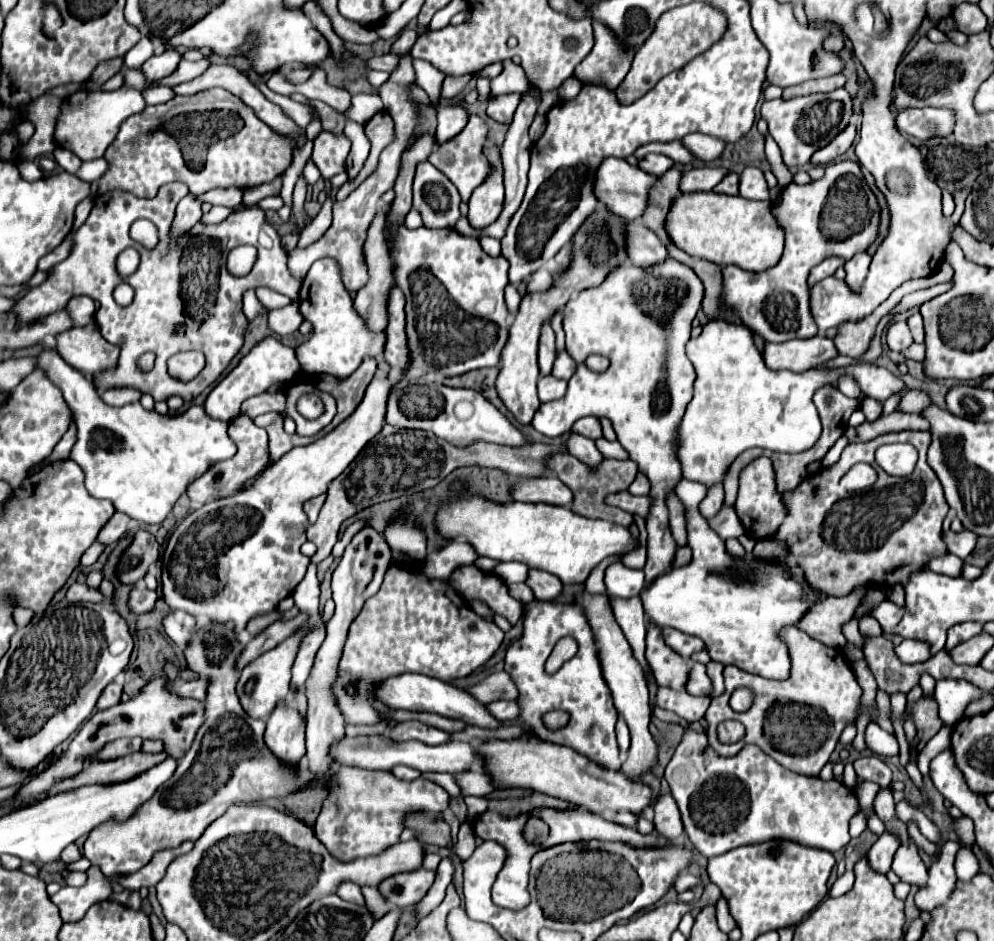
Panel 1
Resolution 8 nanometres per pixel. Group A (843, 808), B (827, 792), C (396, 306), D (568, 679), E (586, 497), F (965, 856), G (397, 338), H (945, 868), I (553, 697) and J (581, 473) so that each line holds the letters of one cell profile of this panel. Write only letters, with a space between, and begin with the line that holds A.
A B
C G
D I
E J
F
H

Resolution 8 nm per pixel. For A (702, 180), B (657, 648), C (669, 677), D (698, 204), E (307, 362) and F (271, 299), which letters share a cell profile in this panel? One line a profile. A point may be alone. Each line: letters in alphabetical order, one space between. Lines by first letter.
A
B C
D
E
F

